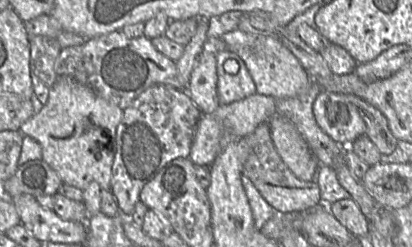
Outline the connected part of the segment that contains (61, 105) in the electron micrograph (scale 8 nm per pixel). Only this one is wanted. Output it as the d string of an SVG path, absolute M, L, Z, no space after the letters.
M58 77L51 87L47 102L25 123L19 131L36 140L42 148L42 159L54 169L63 183L84 190L95 181L102 189L110 190L112 166L116 153L117 127L123 110L101 98L90 87L70 77Z

